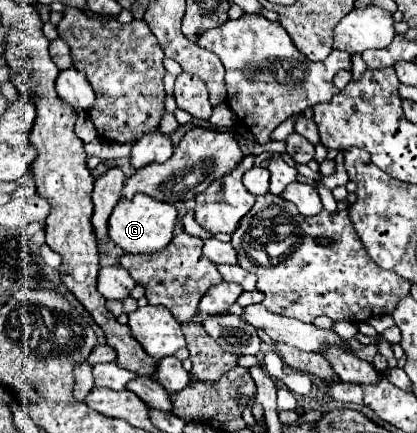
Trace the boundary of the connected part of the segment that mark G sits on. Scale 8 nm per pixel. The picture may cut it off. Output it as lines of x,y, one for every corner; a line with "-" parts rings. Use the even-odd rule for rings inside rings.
137,193
133,199
119,199
119,203
115,205
109,217
109,237
125,253
155,253
157,249
165,249
165,245
169,245
169,241
173,239
175,223
177,209
173,205

